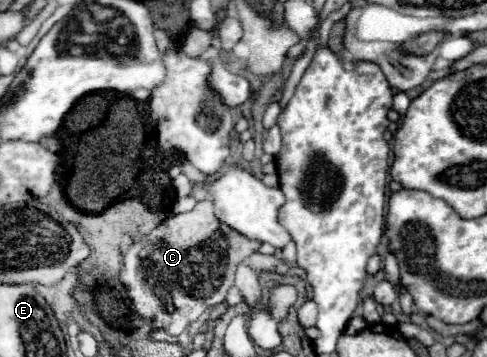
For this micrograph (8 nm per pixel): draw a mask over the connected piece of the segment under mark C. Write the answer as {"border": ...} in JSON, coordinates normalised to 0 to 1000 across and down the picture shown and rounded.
{"border":[[[415,560],[398,588],[349,611],[296,672],[275,678],[267,700],[255,706],[246,790],[271,840],[275,874],[304,891],[316,919],[337,919],[361,941],[419,868],[460,846],[480,796],[489,734],[501,734],[530,695],[534,678],[517,678],[448,622],[435,566]]]}

